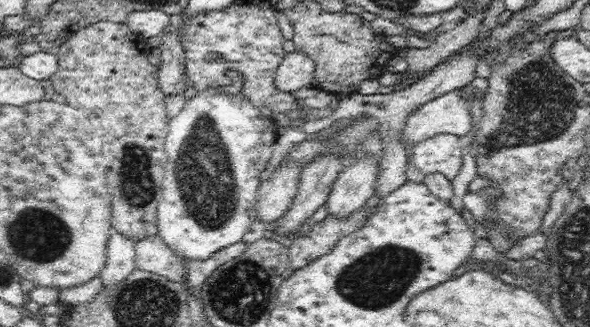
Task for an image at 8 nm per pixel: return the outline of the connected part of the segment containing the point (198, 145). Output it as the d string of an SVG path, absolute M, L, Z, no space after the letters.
M208 88L195 93L195 97L186 99L182 110L169 120L168 134L166 135L166 153L168 161L164 169L163 189L161 201L158 205L158 235L164 242L181 258L187 259L209 259L215 251L222 250L233 243L242 241L241 238L248 231L253 221L253 207L256 203L256 193L260 186L259 175L263 173L272 159L272 145L277 137L277 126L272 123L263 109L255 107L251 102L245 100L243 95L229 95L226 91L221 93L219 88Z

